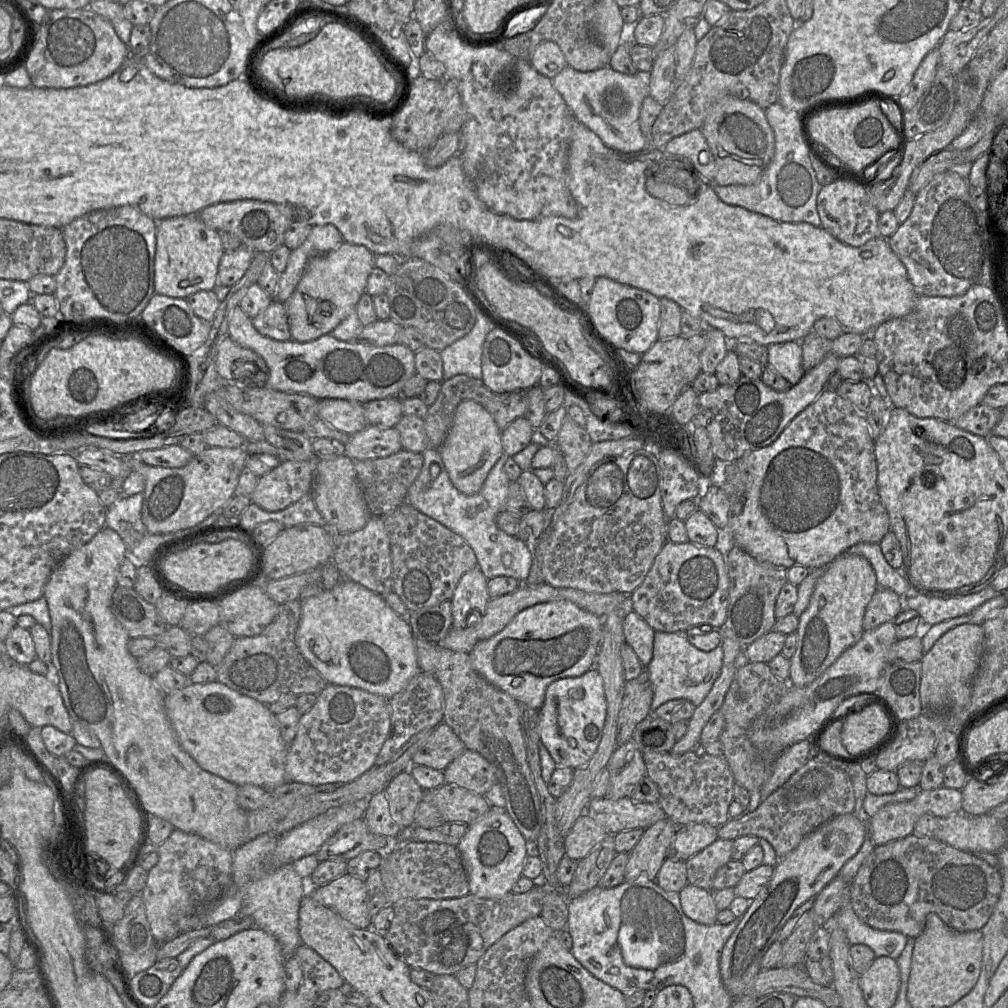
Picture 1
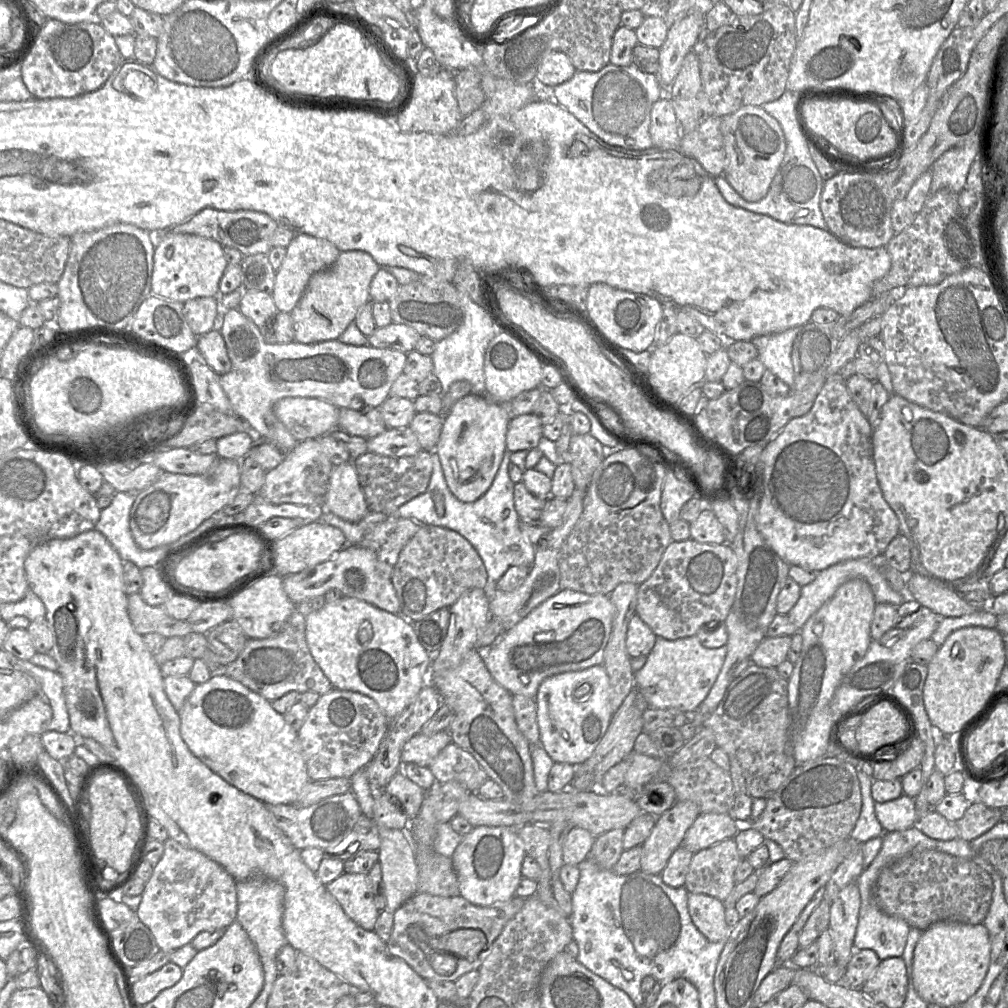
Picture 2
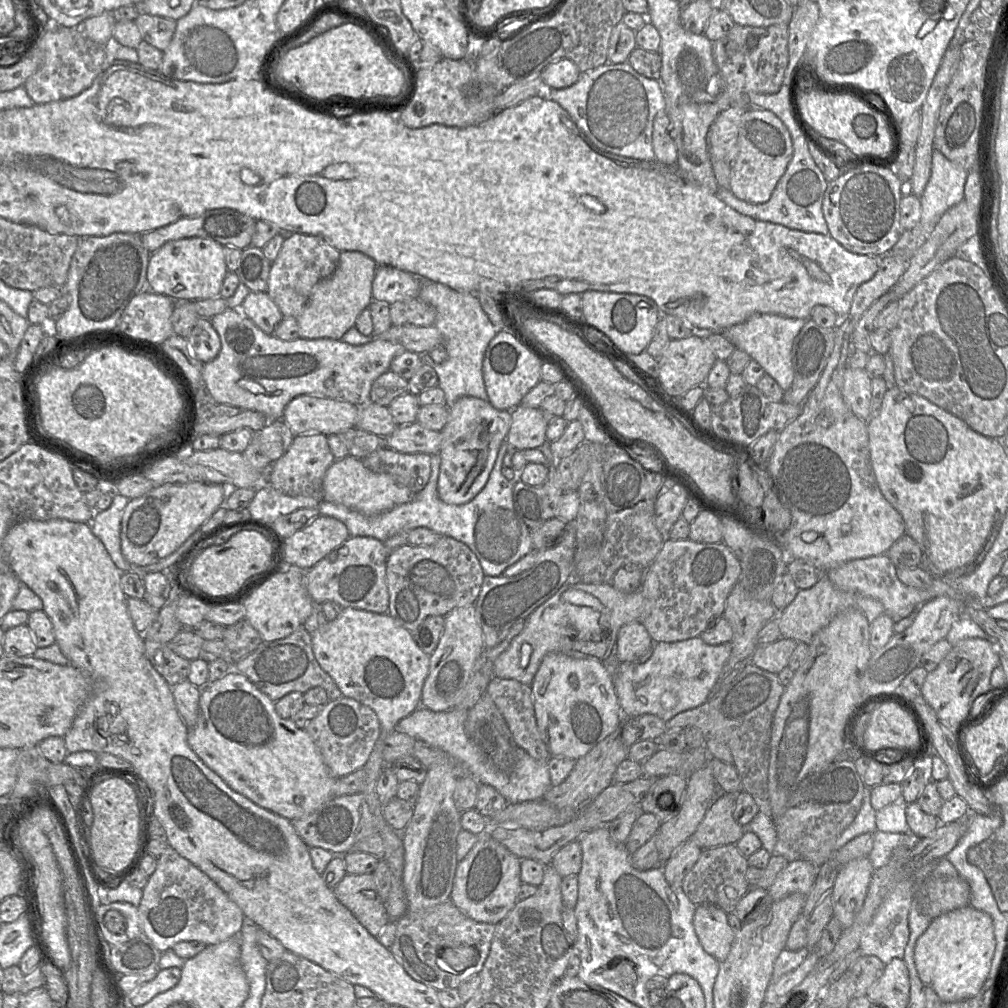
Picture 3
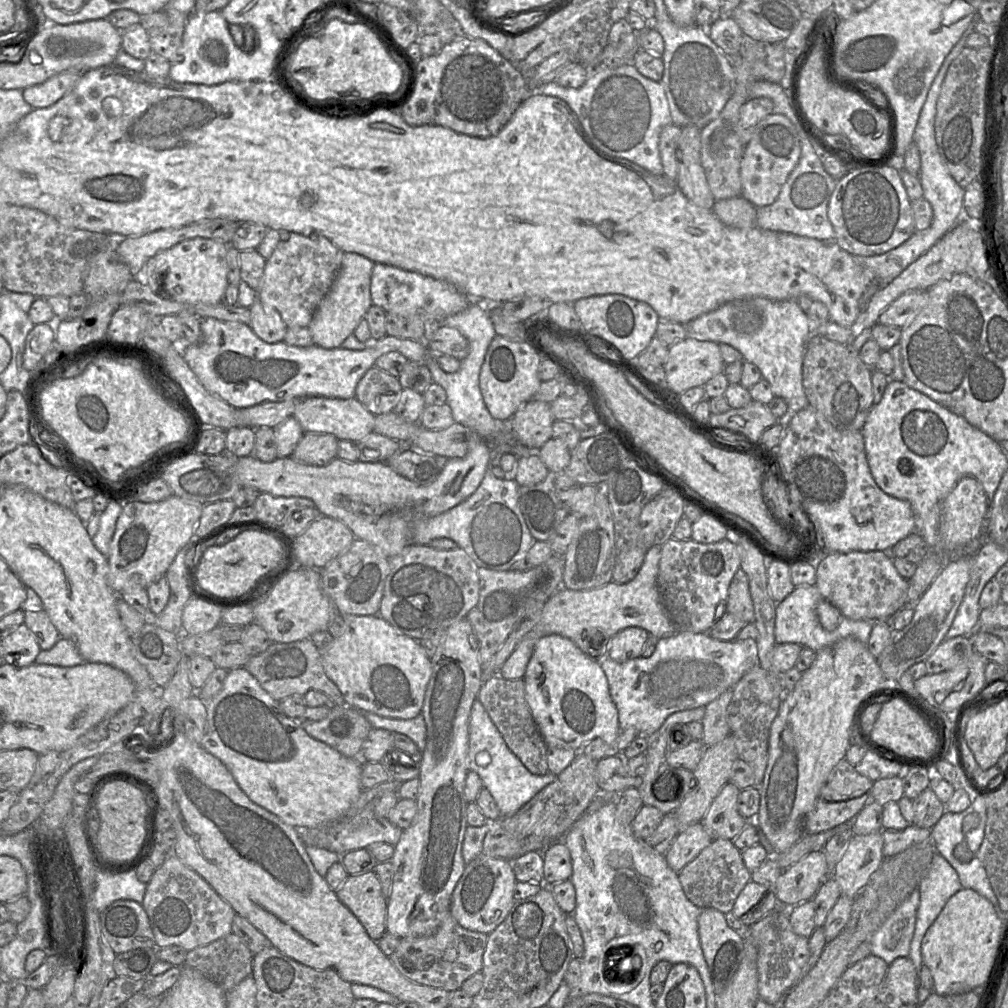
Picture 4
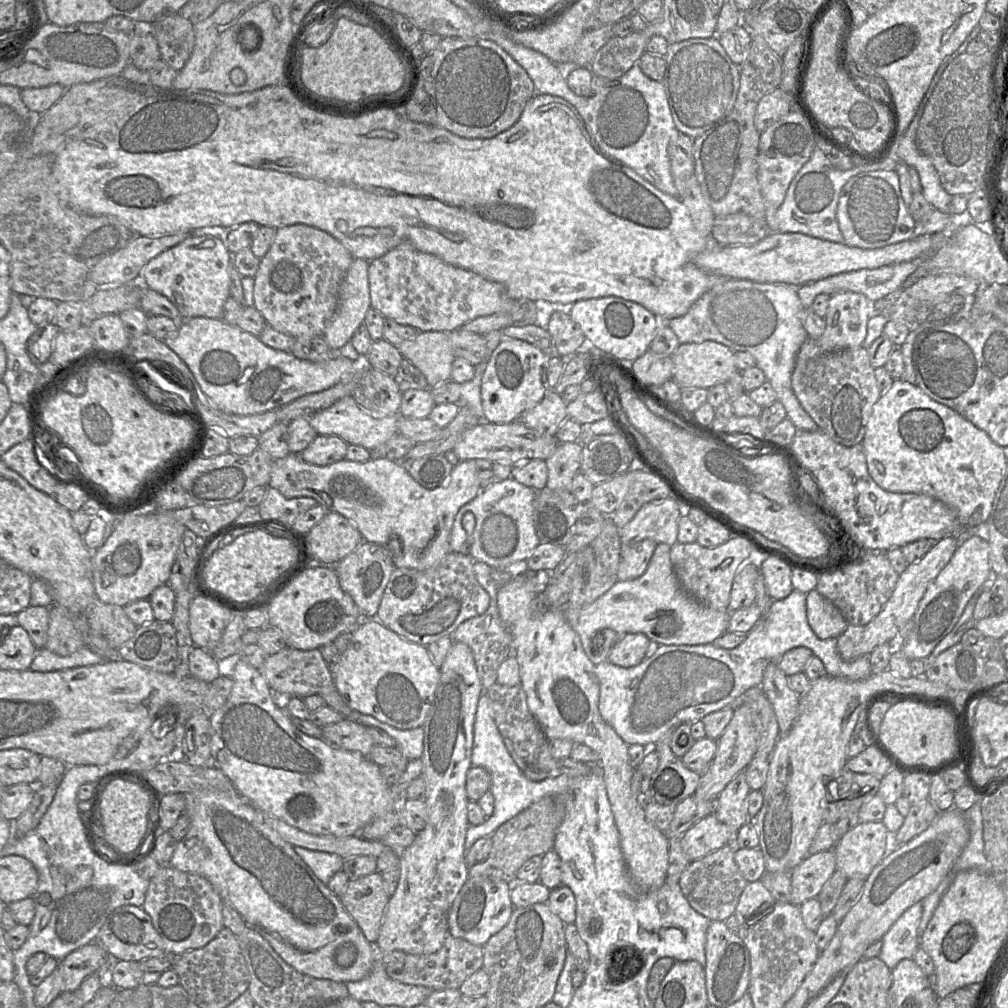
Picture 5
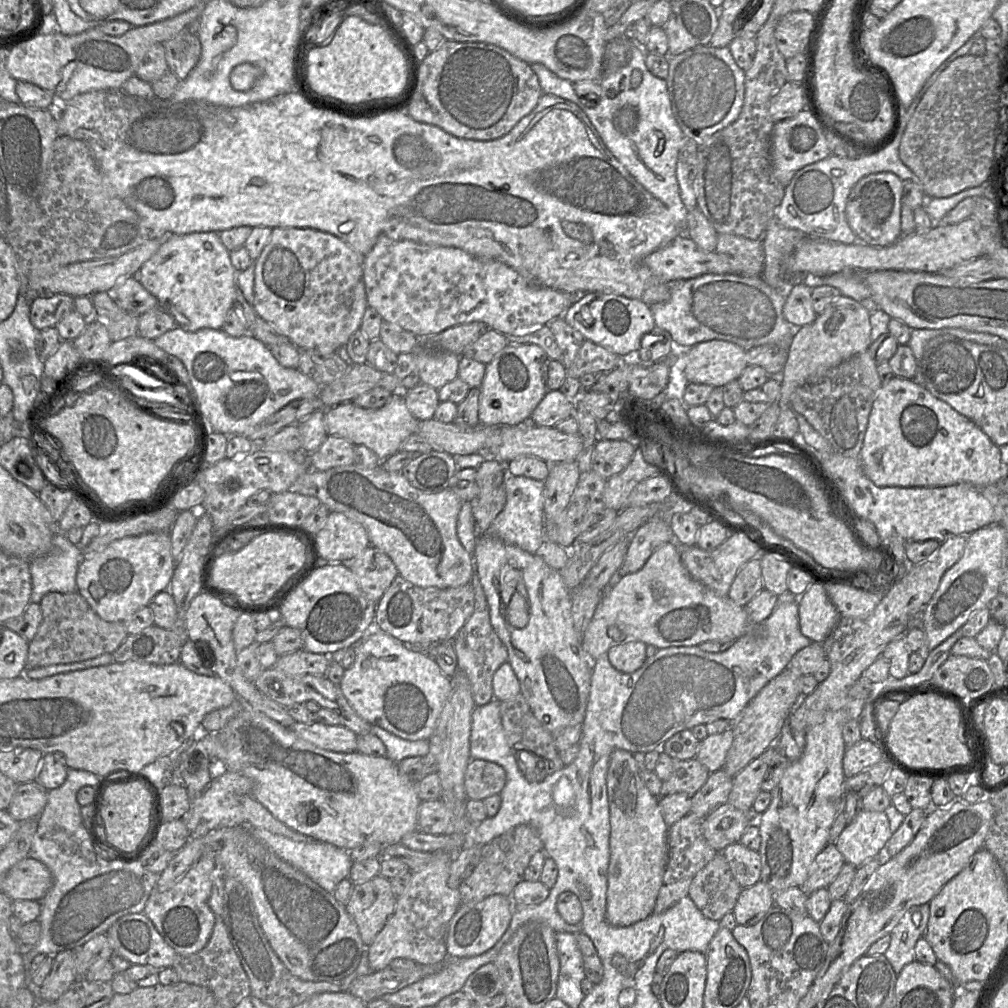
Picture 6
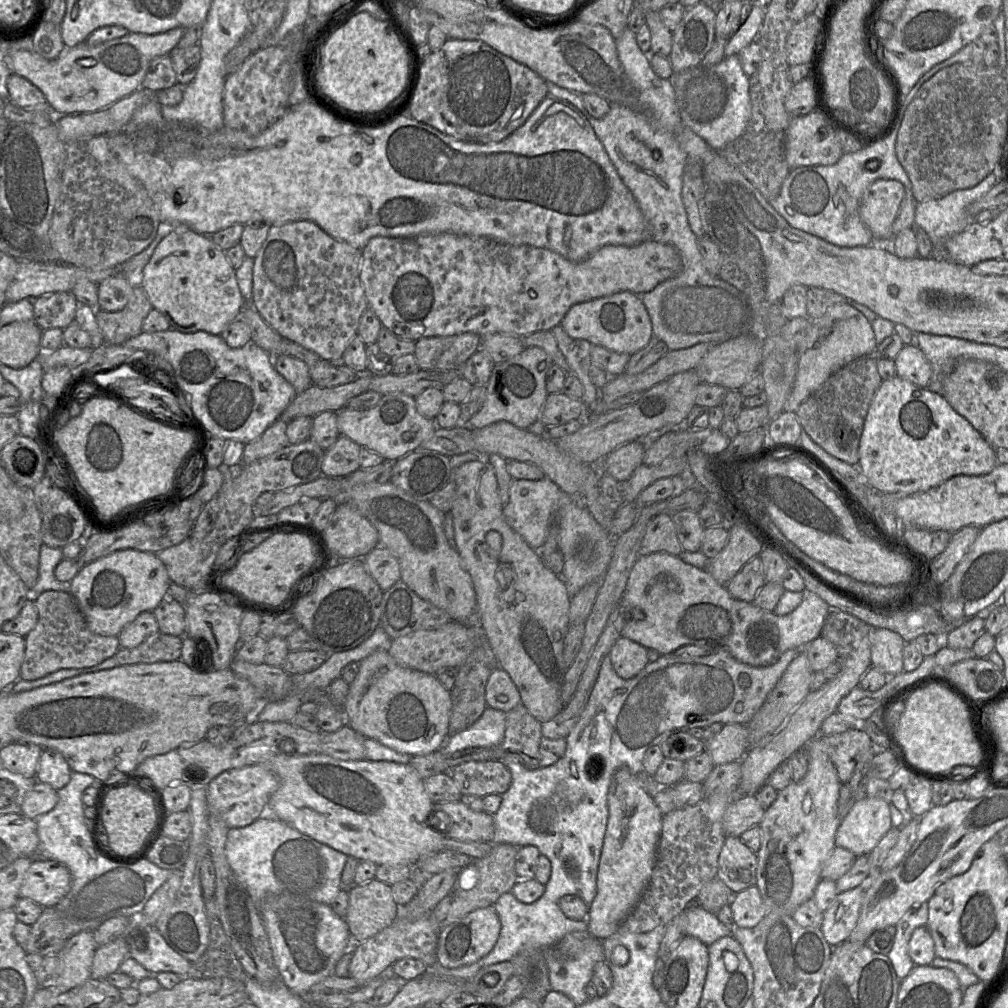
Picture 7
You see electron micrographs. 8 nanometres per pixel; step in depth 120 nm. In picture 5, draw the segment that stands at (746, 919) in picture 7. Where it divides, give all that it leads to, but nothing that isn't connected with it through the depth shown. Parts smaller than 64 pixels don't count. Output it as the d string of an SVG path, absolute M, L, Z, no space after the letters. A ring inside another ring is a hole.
M761 880L750 882L742 891L733 915L740 926L751 926L767 916L775 902Z

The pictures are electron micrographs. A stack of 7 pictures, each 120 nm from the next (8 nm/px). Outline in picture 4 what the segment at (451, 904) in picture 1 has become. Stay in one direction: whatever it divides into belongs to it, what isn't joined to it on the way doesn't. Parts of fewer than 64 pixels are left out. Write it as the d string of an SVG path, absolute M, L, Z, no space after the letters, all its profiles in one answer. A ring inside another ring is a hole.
M448 912L434 935L401 938L398 947L389 956L389 959L407 979L418 984L451 992L460 989L465 980L482 970L487 939L487 934L467 930L460 926Z

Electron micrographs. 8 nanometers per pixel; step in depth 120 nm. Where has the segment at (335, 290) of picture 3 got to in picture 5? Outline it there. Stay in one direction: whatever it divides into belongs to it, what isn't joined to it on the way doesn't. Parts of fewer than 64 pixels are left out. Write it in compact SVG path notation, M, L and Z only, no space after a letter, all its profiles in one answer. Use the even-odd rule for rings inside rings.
M353 258L340 286L335 315L323 334L333 350L339 350L351 341L371 307L368 268L369 261Z

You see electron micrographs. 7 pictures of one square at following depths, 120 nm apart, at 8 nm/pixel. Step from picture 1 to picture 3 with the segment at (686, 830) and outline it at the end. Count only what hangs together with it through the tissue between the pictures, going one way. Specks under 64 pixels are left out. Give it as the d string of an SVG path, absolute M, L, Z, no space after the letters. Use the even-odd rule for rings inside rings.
M725 794L707 809L691 839L702 849L736 844L743 836L745 827L733 818L735 796Z

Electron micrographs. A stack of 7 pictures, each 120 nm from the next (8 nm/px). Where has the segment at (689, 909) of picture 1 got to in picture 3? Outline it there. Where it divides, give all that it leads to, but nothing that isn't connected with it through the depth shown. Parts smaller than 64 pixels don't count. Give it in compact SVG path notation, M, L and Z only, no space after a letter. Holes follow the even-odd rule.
M713 904L696 906L693 925L704 951L723 962L731 949L735 932L728 924L727 913Z

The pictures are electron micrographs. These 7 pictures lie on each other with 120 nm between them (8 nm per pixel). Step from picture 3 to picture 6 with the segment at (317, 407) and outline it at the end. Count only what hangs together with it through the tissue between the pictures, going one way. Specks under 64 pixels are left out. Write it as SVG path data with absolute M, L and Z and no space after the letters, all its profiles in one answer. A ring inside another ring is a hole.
M393 393L390 400L379 409L364 409L353 402L326 409L324 425L327 435L347 439L354 445L364 445L381 461L397 453L401 443L411 434L417 433L419 420L408 410L403 393Z

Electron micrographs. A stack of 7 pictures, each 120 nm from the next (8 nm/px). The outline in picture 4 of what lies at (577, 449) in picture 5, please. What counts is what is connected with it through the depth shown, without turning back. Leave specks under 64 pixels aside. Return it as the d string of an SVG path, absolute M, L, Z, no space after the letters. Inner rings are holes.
M573 429L566 435L549 439L538 450L538 456L549 471L565 471L568 466L573 450L580 442L580 432Z

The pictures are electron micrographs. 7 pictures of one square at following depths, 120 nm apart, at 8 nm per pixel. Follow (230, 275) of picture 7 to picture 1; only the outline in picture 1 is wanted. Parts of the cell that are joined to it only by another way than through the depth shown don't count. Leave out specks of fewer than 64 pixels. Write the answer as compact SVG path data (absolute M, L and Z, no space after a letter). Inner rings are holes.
M185 215L156 221L154 294L187 299L202 290L214 290L218 267L224 254L218 231L207 227L197 215Z

